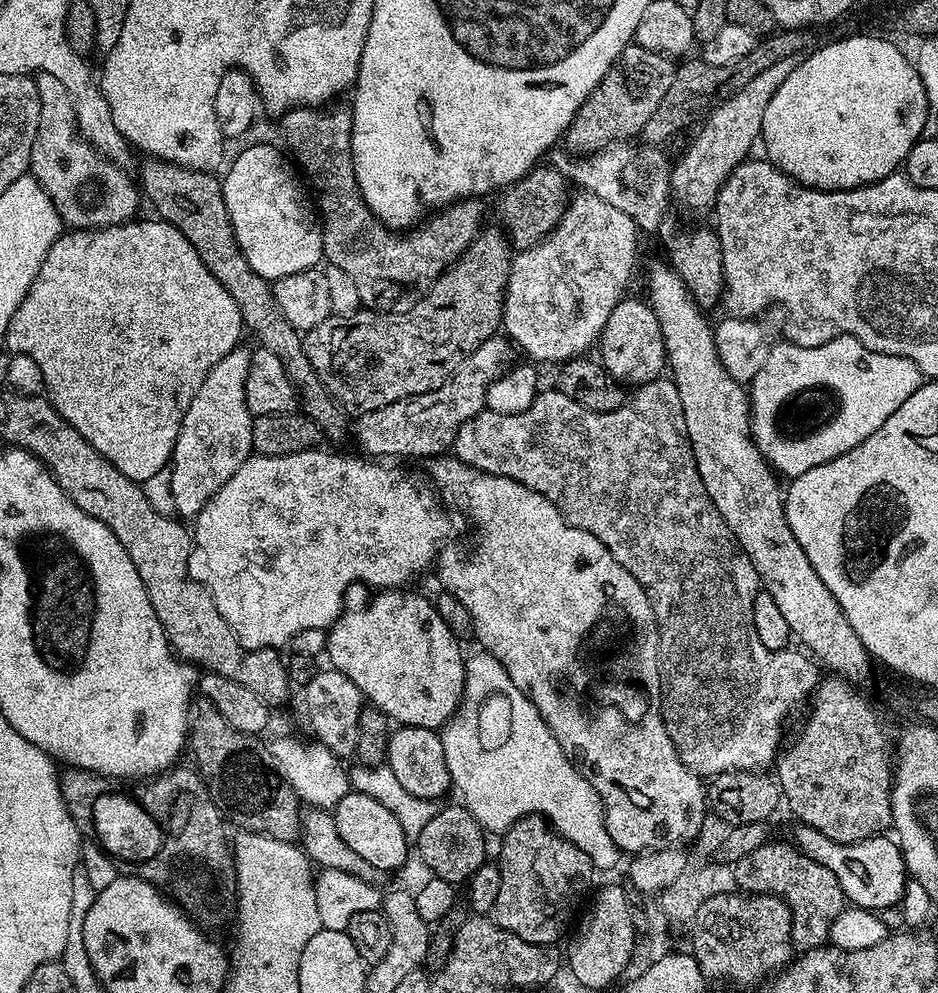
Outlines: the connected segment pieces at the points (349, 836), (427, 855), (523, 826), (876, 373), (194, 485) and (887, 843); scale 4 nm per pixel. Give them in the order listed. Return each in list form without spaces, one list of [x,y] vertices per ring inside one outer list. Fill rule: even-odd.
[[[351,790],[336,803],[334,815],[342,842],[346,842],[346,846],[350,846],[354,854],[366,858],[370,866],[382,873],[391,874],[395,868],[400,868],[407,862],[410,841],[403,832],[401,823],[382,803],[367,797],[366,794]]]
[[[459,803],[456,804],[437,810],[423,827],[414,844],[415,847],[420,847],[420,856],[433,877],[460,886],[472,877],[474,870],[478,870],[478,866],[486,862],[483,852],[485,831],[469,814],[467,808]]]
[[[533,814],[515,820],[503,833],[502,852],[498,861],[502,874],[502,886],[498,889],[498,902],[494,909],[494,919],[502,930],[518,934],[522,942],[555,945],[556,939],[568,928],[584,891],[592,884],[594,869],[590,858],[574,842],[561,836],[543,816]]]
[[[839,336],[822,346],[813,348],[787,342],[781,342],[781,344],[776,342],[773,343],[770,358],[766,358],[762,370],[758,370],[758,374],[750,381],[752,439],[756,441],[758,450],[763,454],[765,460],[781,477],[801,476],[806,474],[806,470],[814,470],[814,466],[822,466],[822,462],[830,462],[834,458],[846,454],[846,450],[850,450],[866,438],[870,438],[870,434],[874,434],[874,430],[878,430],[878,426],[882,426],[882,422],[886,422],[886,418],[890,418],[890,414],[894,414],[894,410],[898,410],[898,406],[902,406],[902,402],[906,402],[906,398],[910,398],[910,394],[914,394],[914,390],[918,390],[921,383],[922,373],[914,362],[910,362],[910,358],[872,352],[865,344],[858,342],[852,336]],[[817,388],[827,388],[840,401],[838,418],[834,418],[826,426],[814,428],[804,435],[787,434],[788,436],[783,436],[776,429],[776,419],[780,416],[780,407],[788,399],[791,401],[801,394]]]
[[[237,346],[222,358],[206,374],[206,382],[194,394],[186,418],[178,430],[176,445],[170,461],[170,488],[174,494],[175,515],[194,518],[206,506],[206,502],[253,455],[252,411],[246,406],[246,374],[252,365],[251,347]]]
[[[800,826],[797,829],[794,837],[796,847],[836,875],[845,897],[855,907],[881,910],[897,907],[903,901],[906,893],[904,855],[891,835],[881,834],[853,844],[839,844],[813,828]]]

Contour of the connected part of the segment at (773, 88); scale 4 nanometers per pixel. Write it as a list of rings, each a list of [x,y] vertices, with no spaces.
[[[787,56],[784,60],[774,62],[774,66],[766,66],[742,90],[738,90],[730,98],[721,100],[711,112],[707,113],[708,120],[702,124],[700,130],[703,136],[696,144],[696,148],[688,153],[687,160],[682,166],[674,164],[671,167],[671,195],[677,196],[683,205],[690,204],[692,208],[704,209],[708,205],[716,204],[716,195],[720,187],[728,181],[728,175],[739,165],[753,155],[752,147],[757,147],[761,139],[762,114],[766,114],[766,106],[770,106],[770,98],[786,82],[789,74],[796,69],[796,56]]]

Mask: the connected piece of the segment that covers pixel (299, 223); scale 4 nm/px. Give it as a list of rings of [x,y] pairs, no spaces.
[[[252,144],[249,148],[242,149],[232,160],[236,168],[230,169],[228,177],[225,175],[222,180],[226,210],[232,219],[232,229],[236,239],[240,241],[242,254],[255,272],[270,282],[278,278],[286,278],[286,274],[298,274],[298,270],[315,268],[321,263],[324,255],[320,233],[321,221],[313,205],[311,203],[308,205],[304,201],[305,185],[293,161],[279,147],[277,148],[272,144]]]

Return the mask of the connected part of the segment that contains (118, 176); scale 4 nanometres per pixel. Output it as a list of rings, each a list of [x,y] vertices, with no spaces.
[[[45,72],[35,73],[34,79],[40,99],[40,117],[30,154],[31,176],[43,186],[69,229],[109,228],[115,224],[127,224],[137,215],[136,207],[140,200],[142,204],[137,181],[133,177],[131,180],[121,165],[113,164],[85,142],[76,125],[74,106],[61,80]]]

